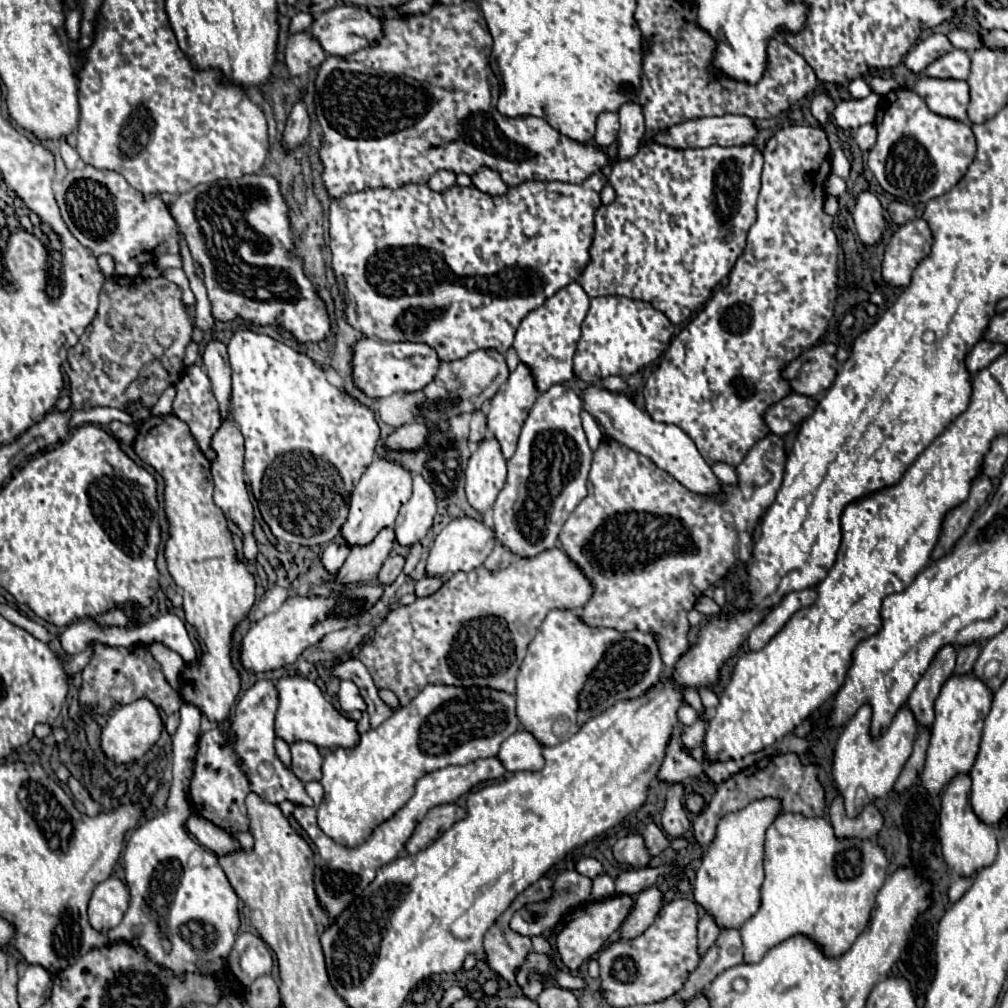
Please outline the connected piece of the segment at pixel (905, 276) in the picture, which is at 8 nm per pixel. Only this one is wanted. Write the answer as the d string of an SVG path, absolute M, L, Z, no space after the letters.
M924 219L902 225L888 243L882 261L883 280L892 287L906 287L922 259L930 255L932 231Z

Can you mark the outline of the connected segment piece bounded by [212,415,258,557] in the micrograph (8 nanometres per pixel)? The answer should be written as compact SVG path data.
M228 415L220 429L216 431L214 439L212 439L212 449L216 453L216 459L212 461L212 479L214 479L214 503L224 511L224 515L228 519L232 519L244 533L244 557L256 557L258 555L258 547L256 547L256 539L252 535L252 523L254 523L254 515L252 515L252 503L248 497L248 489L244 483L244 471L242 471L242 463L244 463L244 439L240 433L238 423Z

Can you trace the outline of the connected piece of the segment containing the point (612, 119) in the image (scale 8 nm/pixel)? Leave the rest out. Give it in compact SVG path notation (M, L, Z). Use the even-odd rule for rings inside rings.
M606 111L606 113L598 115L598 125L596 125L594 141L596 141L600 147L608 147L608 145L612 145L612 143L616 141L616 137L618 137L618 129L620 129L618 113Z

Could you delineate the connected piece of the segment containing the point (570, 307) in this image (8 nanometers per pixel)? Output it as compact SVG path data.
M570 283L562 287L556 295L546 299L542 307L530 311L522 319L512 347L516 349L520 361L530 367L536 389L540 393L548 391L552 385L574 379L574 353L580 341L580 329L588 309L590 309L590 297L582 291L578 283Z

